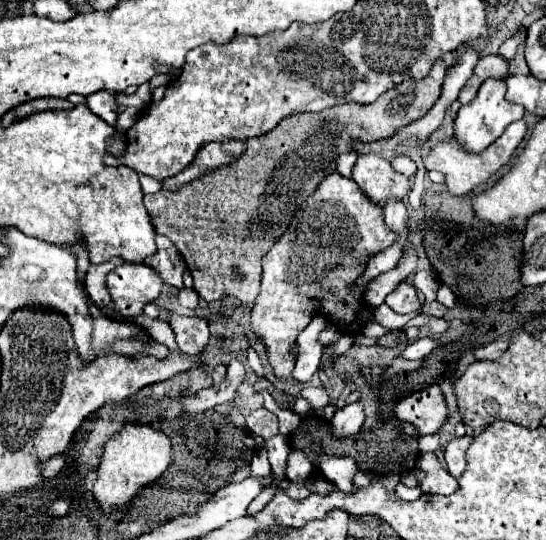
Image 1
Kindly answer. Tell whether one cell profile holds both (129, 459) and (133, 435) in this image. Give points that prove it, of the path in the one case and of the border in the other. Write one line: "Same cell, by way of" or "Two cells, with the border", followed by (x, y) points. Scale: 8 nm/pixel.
Same cell, by way of (131, 447)

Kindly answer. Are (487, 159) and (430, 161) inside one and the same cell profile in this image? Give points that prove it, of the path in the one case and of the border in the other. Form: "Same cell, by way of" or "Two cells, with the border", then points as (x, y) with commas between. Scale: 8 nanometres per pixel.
Same cell, by way of (487, 164)

